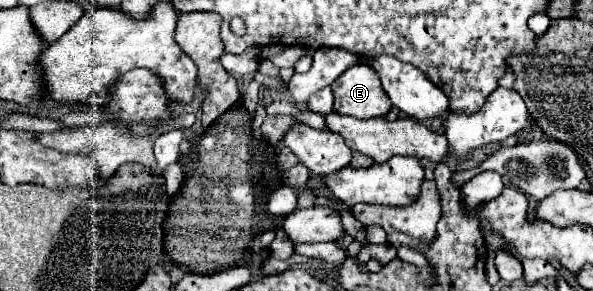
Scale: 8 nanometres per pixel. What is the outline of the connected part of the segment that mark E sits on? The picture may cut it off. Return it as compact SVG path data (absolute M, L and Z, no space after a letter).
M356 64L342 72L330 88L334 92L334 110L340 114L366 120L386 116L392 108L386 92L382 92L378 74L366 64Z

